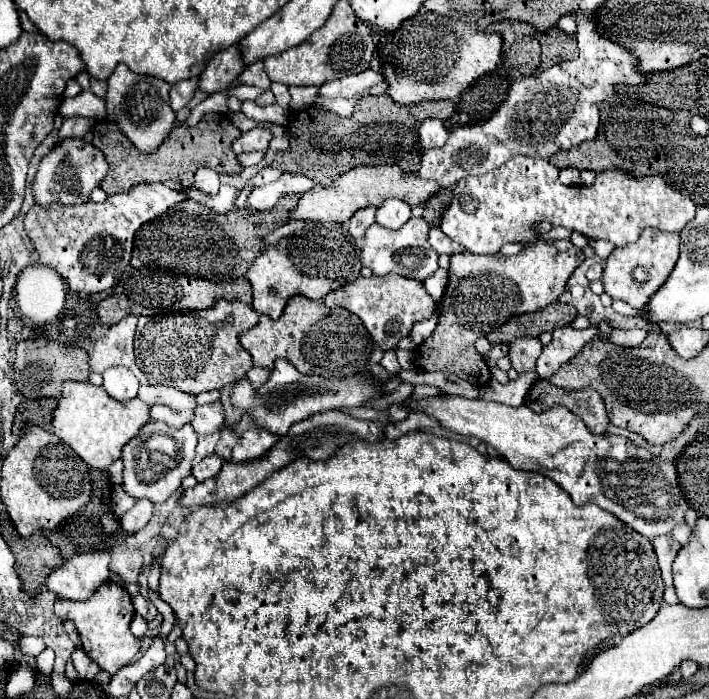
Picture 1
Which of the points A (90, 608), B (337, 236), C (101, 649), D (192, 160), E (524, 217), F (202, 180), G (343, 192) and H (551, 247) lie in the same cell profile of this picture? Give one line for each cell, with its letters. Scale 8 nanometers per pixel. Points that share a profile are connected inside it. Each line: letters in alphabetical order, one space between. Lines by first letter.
A C
B
D
E
F
G
H

